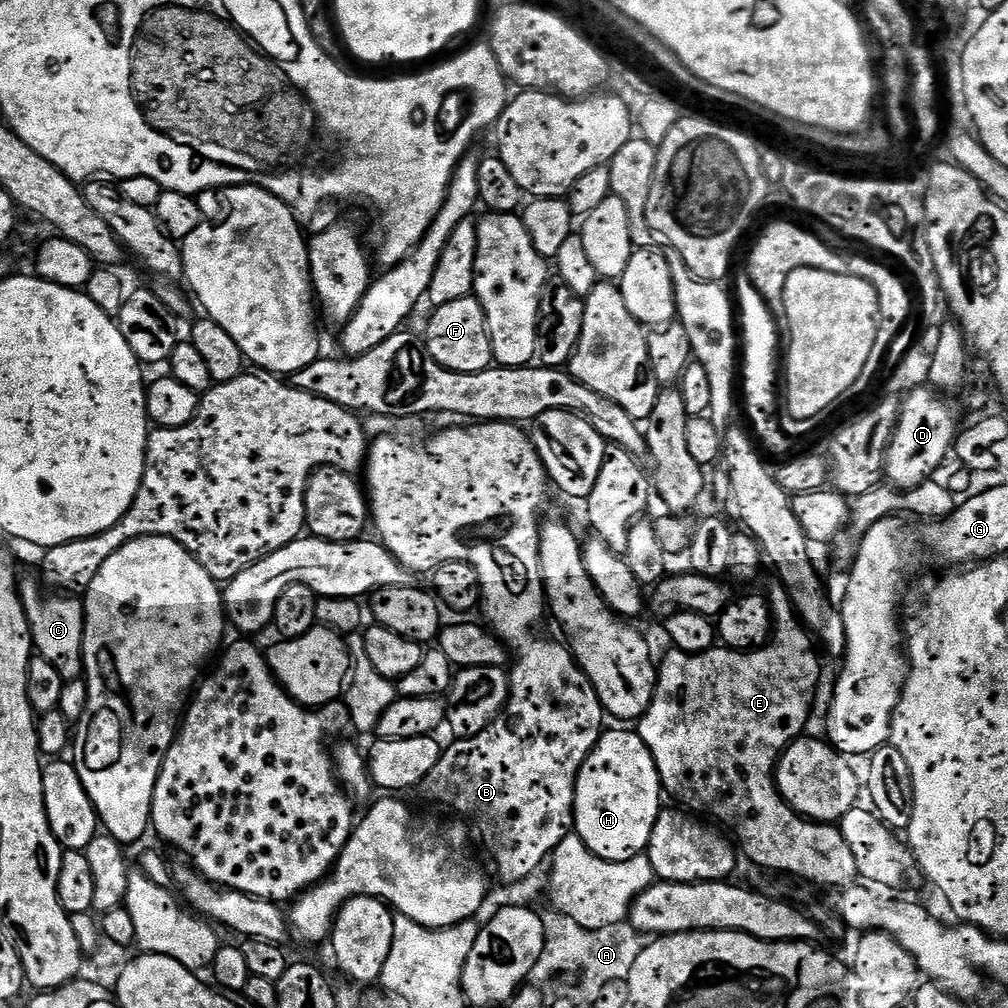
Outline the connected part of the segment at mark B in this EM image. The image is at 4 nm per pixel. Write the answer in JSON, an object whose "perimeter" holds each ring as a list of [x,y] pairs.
{"perimeter":[[[494,420],[491,422],[472,422],[468,428],[448,428],[445,432],[440,432],[437,436],[429,438],[425,444],[403,444],[400,440],[395,440],[392,434],[380,434],[375,437],[372,449],[368,452],[368,484],[366,480],[366,499],[370,505],[370,520],[376,524],[375,535],[379,543],[383,544],[386,550],[394,557],[402,567],[408,569],[409,573],[424,572],[430,574],[440,564],[446,562],[466,562],[474,566],[474,574],[478,574],[480,583],[479,607],[484,608],[483,619],[487,627],[495,632],[504,642],[505,648],[514,657],[514,663],[510,668],[508,677],[508,703],[504,705],[504,711],[500,713],[498,719],[490,722],[482,734],[478,734],[469,740],[451,741],[452,745],[445,747],[440,754],[438,766],[430,770],[430,774],[425,778],[422,785],[422,792],[425,792],[436,804],[445,804],[448,808],[453,808],[460,816],[465,816],[468,820],[476,823],[476,828],[480,831],[480,836],[484,839],[484,844],[488,847],[488,852],[492,855],[492,860],[496,863],[496,868],[500,871],[500,876],[508,884],[516,884],[519,880],[524,880],[527,876],[532,876],[540,868],[540,863],[547,861],[555,852],[558,845],[573,831],[574,821],[572,818],[572,807],[576,797],[576,775],[580,772],[580,767],[584,765],[584,759],[591,754],[594,746],[605,731],[606,713],[600,704],[598,694],[594,686],[586,678],[586,674],[576,663],[576,657],[572,654],[571,647],[555,644],[548,636],[539,636],[536,627],[540,624],[544,612],[546,616],[546,597],[544,595],[544,580],[540,576],[540,525],[541,521],[536,520],[536,515],[540,512],[540,507],[544,504],[544,499],[548,496],[550,481],[548,471],[544,468],[540,456],[536,453],[536,448],[532,445],[532,437],[527,431],[524,432],[519,423]]]}

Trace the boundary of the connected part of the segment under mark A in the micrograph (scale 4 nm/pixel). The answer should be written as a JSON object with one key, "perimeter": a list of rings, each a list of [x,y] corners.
{"perimeter":[[[558,910],[541,913],[543,922],[543,948],[531,971],[529,979],[538,986],[544,985],[554,974],[578,972],[590,992],[597,992],[608,982],[628,980],[630,970],[634,968],[638,955],[644,949],[646,938],[627,921],[603,927],[602,930],[590,930],[578,926],[574,918],[562,915]]]}

